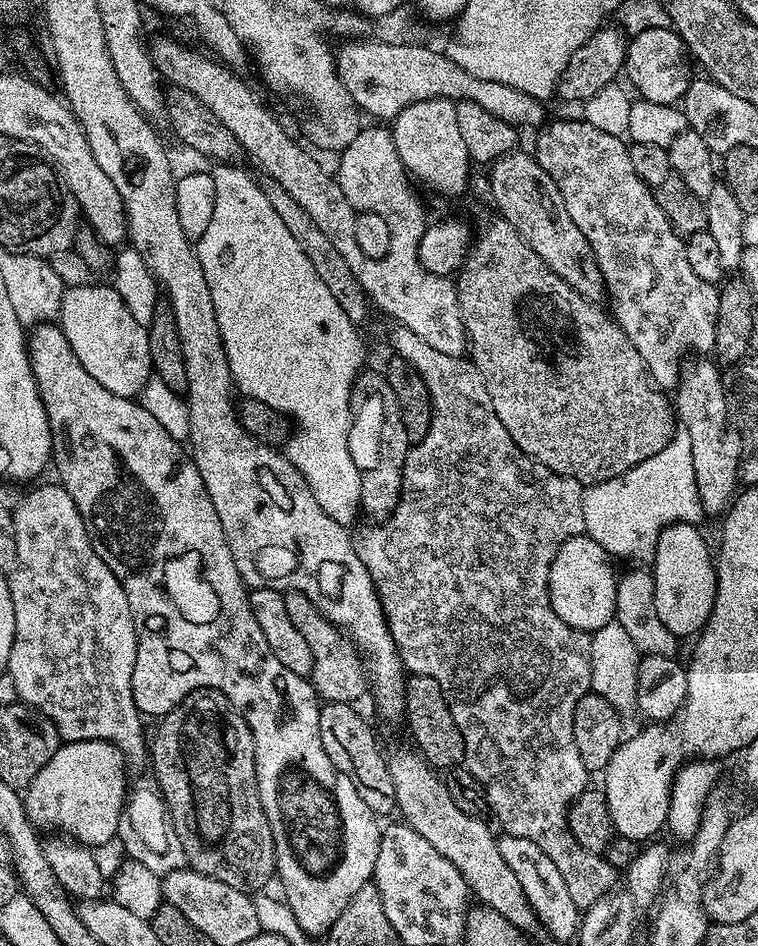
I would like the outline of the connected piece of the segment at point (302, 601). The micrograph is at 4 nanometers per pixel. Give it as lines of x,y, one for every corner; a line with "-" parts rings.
286,592
286,610
290,614
294,627
306,638
311,653
314,654
314,666
310,683
316,689
317,697
324,702
342,702
352,704
360,695
369,691
368,677
364,671
364,661
352,645
351,640
340,629
335,628
318,609
300,592

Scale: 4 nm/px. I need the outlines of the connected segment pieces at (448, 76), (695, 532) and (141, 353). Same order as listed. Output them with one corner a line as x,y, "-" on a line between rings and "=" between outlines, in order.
354,38
343,44
345,45
340,50
337,49
334,58
339,78
348,96
360,107
361,113
368,115
369,112
380,119
377,121
395,120
402,109
414,102
445,99
453,102
478,102
482,110
490,110
494,118
502,118
502,122
513,126
540,126
545,123
545,105
525,89
476,78
462,69
462,66
458,66
447,53
428,48
426,44
382,43
371,38
=
672,524
658,538
656,554
650,564
650,571
654,578
654,607
658,609
658,618
670,634
677,638
695,637
706,626
710,618
710,610
714,610
714,598
716,597
716,566
714,552
708,549
704,541
701,529
695,524
=
87,282
65,287
58,323
62,334
66,334
66,342
70,342
74,350
74,358
78,358
82,367
97,382
102,382
110,394
129,398
140,396
154,374
150,362
148,329
130,314
126,302
111,283

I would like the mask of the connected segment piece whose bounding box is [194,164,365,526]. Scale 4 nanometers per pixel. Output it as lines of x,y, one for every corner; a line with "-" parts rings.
216,164
211,169
214,178
214,214
210,217
210,226
206,226
206,234
202,234
202,238
195,241
194,244
198,258
202,262
202,270
206,274
206,282
210,286
214,298
214,314
224,349
228,355
232,382
239,391
241,388
245,392
243,394
245,397
258,402
266,402
271,408
277,408
280,413
291,417
294,421
294,427
291,429
286,445
288,461
300,471
302,478
306,478
314,498
318,498
318,506
322,506
322,510
326,514
330,514
330,518
334,518
334,522
348,526
351,525
350,522
355,518
356,512
358,516
358,473
354,462
350,460
348,425
350,423
350,409
354,404
352,387
356,384
358,373
365,367
364,340
360,337
361,329
352,324
350,318
346,318
346,310
342,310
342,306
338,306
334,294
330,294
330,290
326,290
322,278
318,278
314,266
310,266
310,258
306,258
306,254
302,254
302,246
298,246
298,242
294,242
290,230
286,230
286,225
282,223
282,218
278,218
278,210
274,210
274,206
270,206
270,198
266,198
263,187
259,183
256,185
242,169
243,167
234,164

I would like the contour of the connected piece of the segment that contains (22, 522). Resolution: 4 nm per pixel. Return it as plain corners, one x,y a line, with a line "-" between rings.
52,482
52,484
44,484
41,488
34,489
20,505
18,504
15,505
12,512
18,562
16,569
8,576
10,598
14,601
14,646
10,650
10,662
6,675
14,678
14,690
17,697
29,708
39,710
56,727
61,741
108,740
121,752
129,765
140,764
143,760
145,763
145,721
142,719
140,711
134,706
134,690
132,689
134,658
136,657
136,631
134,630
134,618
130,614
130,602
126,602
126,590
122,590
118,578
114,578
114,574
110,574
110,566
106,566
106,562
102,562
102,558
98,558
88,537
86,526
82,522
82,514
78,514
78,506
74,506
74,498
70,498
70,494
66,494
66,490
60,483

